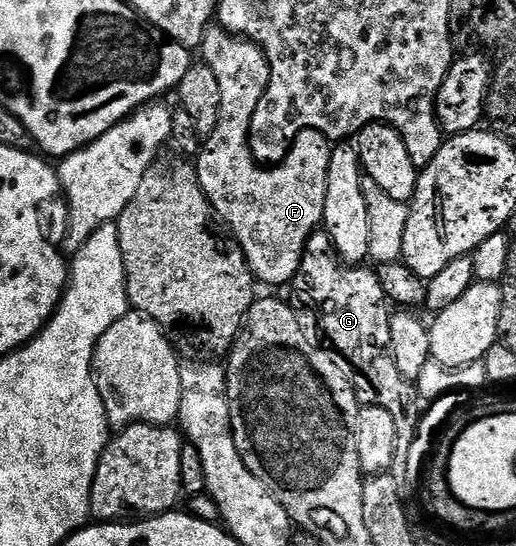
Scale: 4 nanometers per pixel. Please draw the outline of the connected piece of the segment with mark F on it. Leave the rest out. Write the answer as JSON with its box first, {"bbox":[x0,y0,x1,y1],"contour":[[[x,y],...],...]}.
{"bbox":[195,27,331,287],"contour":[[[211,27],[201,41],[199,56],[204,65],[215,71],[215,79],[219,79],[221,100],[219,123],[212,135],[204,138],[195,158],[197,178],[203,187],[203,195],[207,195],[209,206],[219,218],[220,224],[225,224],[233,232],[230,234],[244,252],[254,278],[260,284],[263,282],[273,287],[288,286],[298,273],[311,234],[318,232],[325,220],[331,142],[321,133],[306,131],[296,137],[281,164],[272,167],[258,165],[253,159],[252,149],[249,148],[249,128],[251,115],[255,115],[255,107],[259,107],[259,99],[263,99],[269,86],[269,60],[265,57],[264,48],[244,36],[228,33],[220,27]]]}

